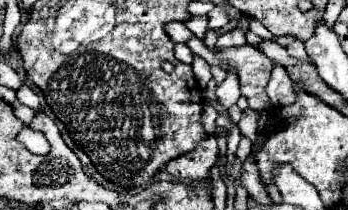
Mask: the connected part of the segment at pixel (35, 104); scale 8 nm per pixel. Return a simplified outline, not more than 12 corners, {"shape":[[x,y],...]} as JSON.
{"shape":[[21,85],[17,99],[31,107],[35,113],[41,111],[39,97],[31,87]]}

